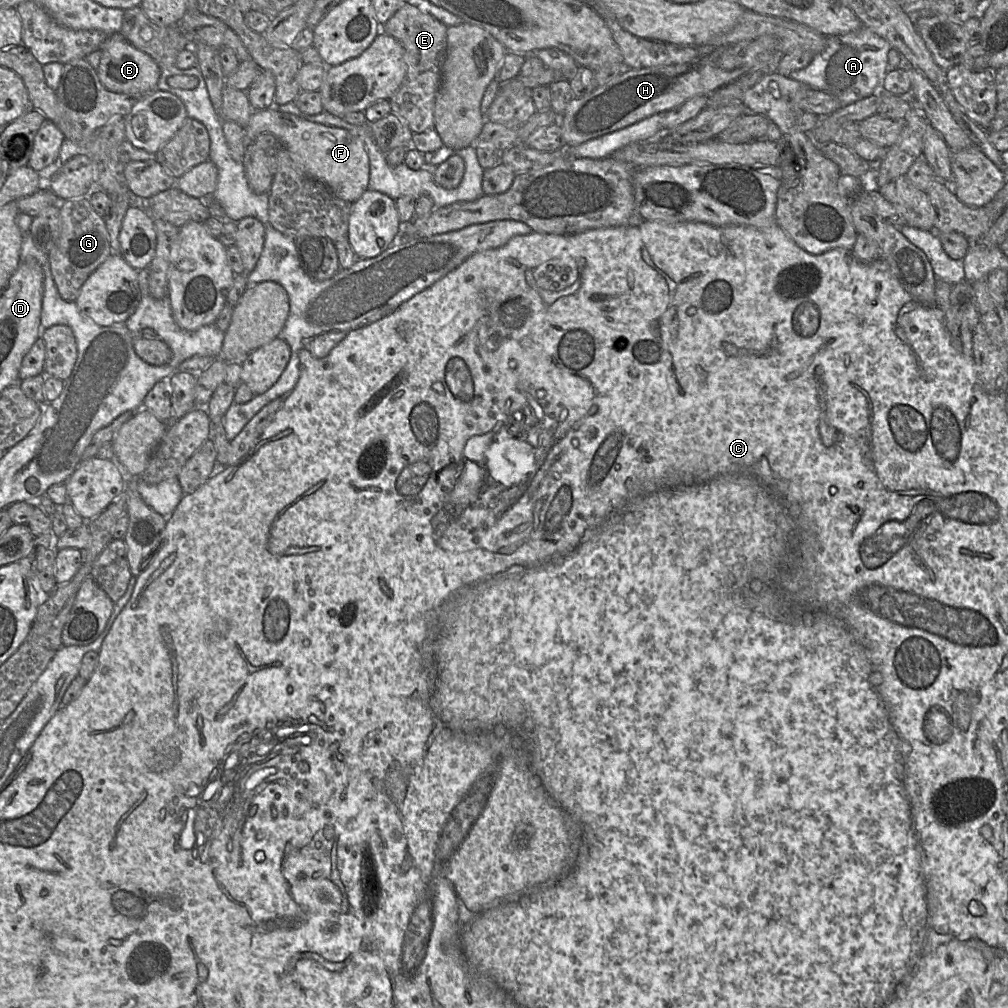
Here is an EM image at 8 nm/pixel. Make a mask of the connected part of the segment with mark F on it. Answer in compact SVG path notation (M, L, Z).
M276 107L258 110L253 113L245 128L247 143L264 133L273 134L287 149L295 164L308 176L323 182L338 198L354 203L368 190L370 161L364 142L349 130L315 123L294 114L279 111Z

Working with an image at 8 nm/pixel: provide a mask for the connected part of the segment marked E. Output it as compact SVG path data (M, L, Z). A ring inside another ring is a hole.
M407 1L380 29L380 32L393 36L403 47L406 74L389 102L391 113L405 121L413 133L434 128L435 101L441 83L447 29L444 23Z

